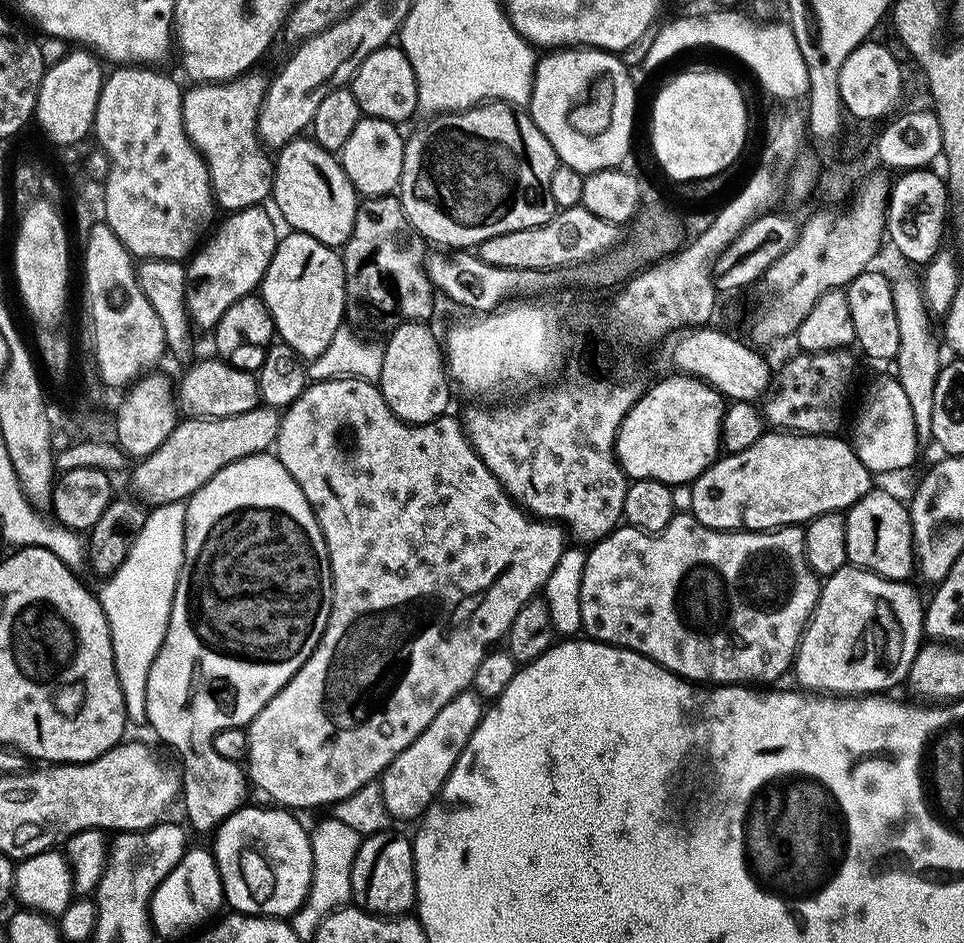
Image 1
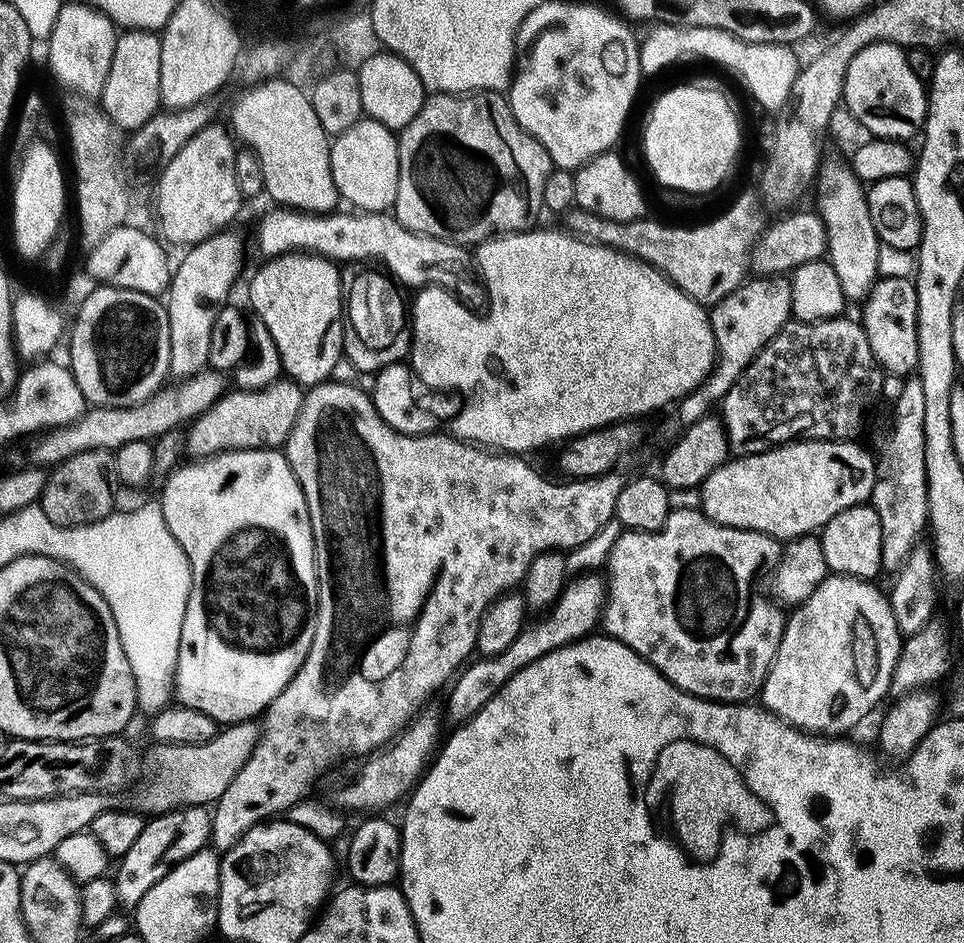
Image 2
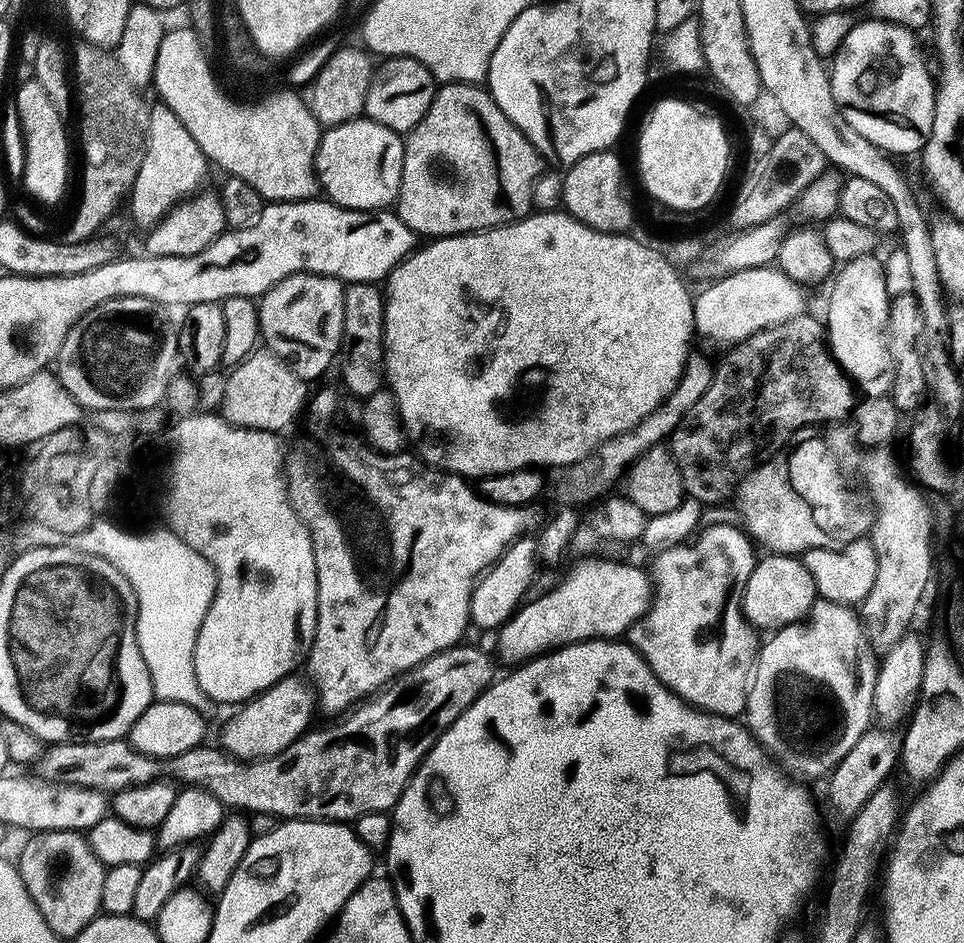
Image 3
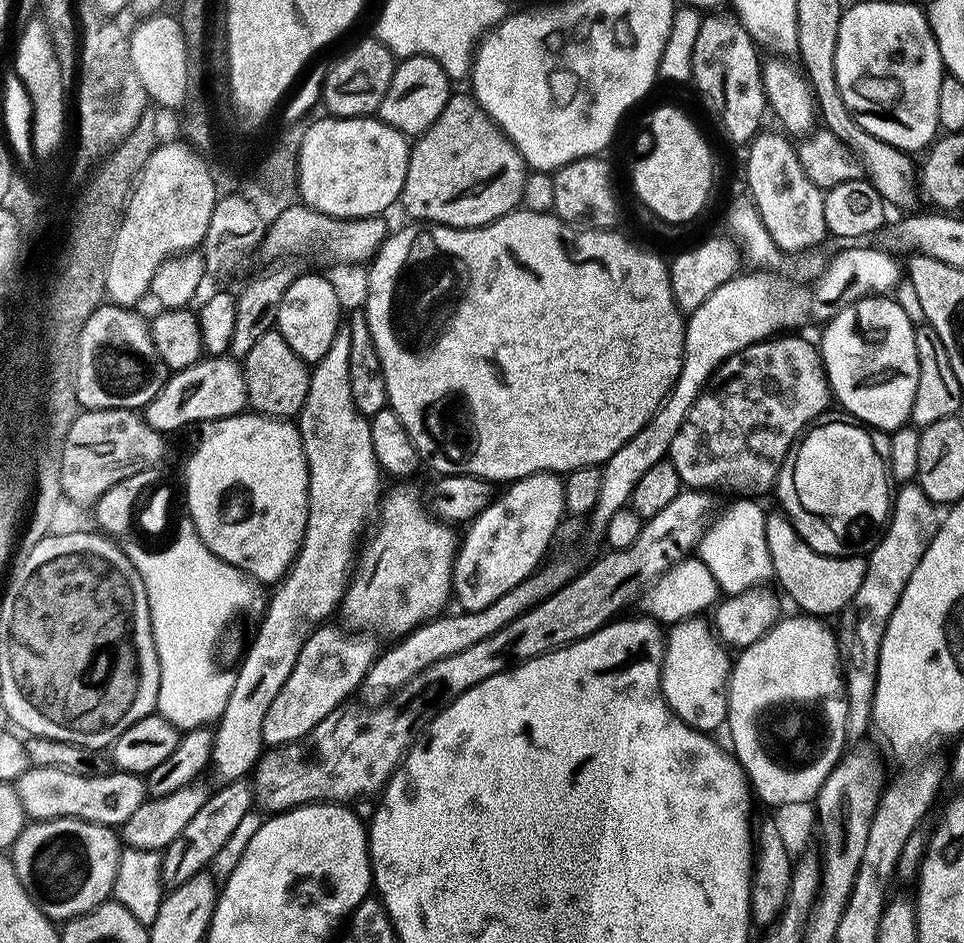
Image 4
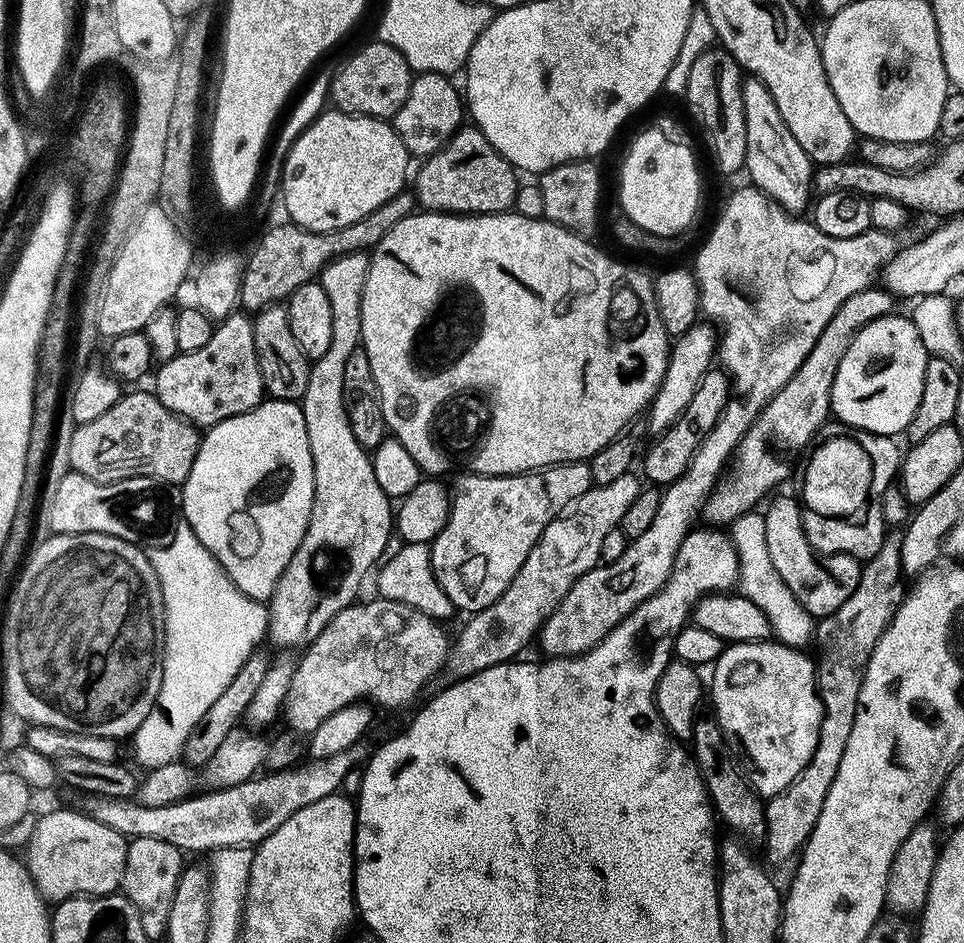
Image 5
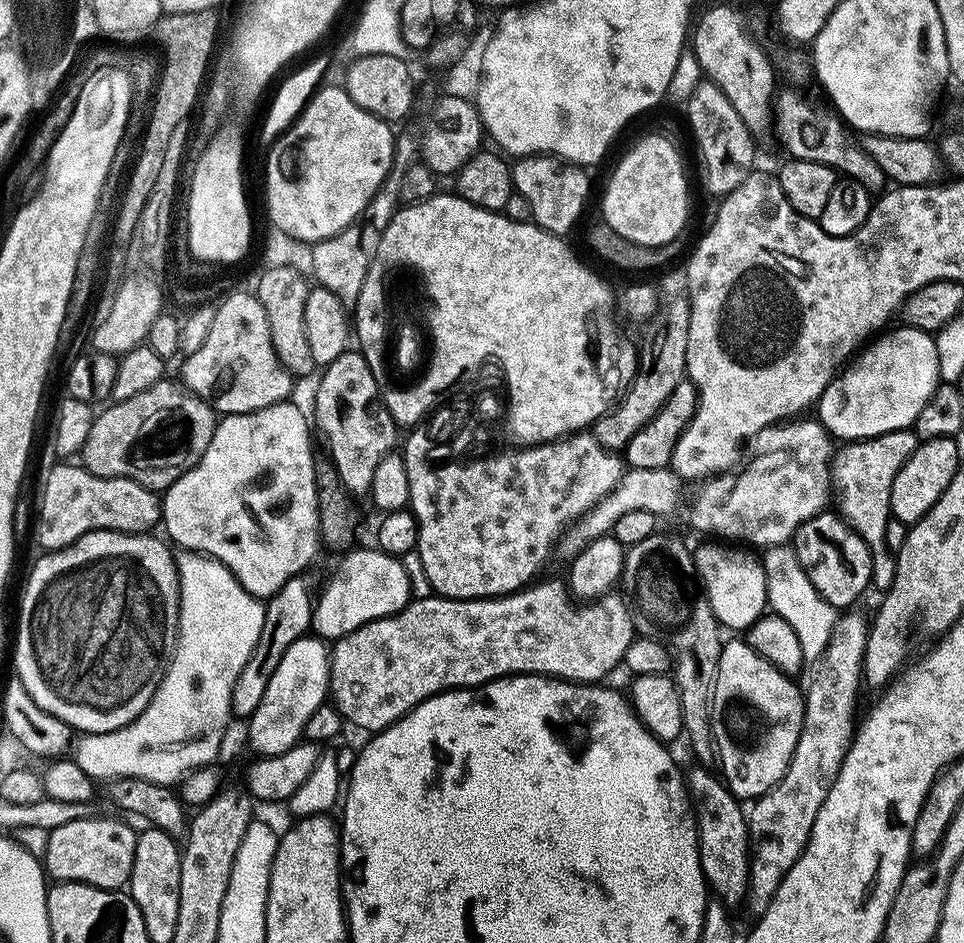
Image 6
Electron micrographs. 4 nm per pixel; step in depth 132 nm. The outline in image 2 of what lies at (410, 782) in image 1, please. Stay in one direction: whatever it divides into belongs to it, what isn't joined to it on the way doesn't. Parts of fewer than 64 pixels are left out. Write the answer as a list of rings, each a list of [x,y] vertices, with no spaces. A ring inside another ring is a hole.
[[[580,576],[577,580],[574,578],[565,583],[564,593],[557,598],[545,615],[549,616],[541,624],[536,624],[533,628],[532,625],[525,626],[518,638],[514,638],[514,642],[502,654],[473,659],[455,677],[451,685],[452,693],[448,696],[449,718],[456,720],[455,722],[469,720],[471,716],[478,714],[478,710],[482,710],[482,706],[486,706],[486,702],[490,702],[490,698],[494,698],[494,694],[498,694],[502,686],[506,686],[506,682],[510,682],[515,672],[530,666],[530,662],[553,652],[555,648],[585,639],[593,631],[591,628],[601,623],[605,599],[606,584],[601,577],[599,580],[596,576]]]

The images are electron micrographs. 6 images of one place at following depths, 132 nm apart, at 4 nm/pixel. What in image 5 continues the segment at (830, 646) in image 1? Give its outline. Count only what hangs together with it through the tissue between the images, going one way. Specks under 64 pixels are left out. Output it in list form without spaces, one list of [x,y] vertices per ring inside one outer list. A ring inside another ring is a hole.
[[[771,639],[757,640],[754,644],[729,643],[711,669],[710,696],[712,692],[712,704],[716,707],[714,719],[724,731],[724,739],[744,769],[744,775],[765,798],[786,790],[786,786],[790,786],[790,782],[802,774],[818,746],[824,704],[820,701],[817,665],[806,652]]]

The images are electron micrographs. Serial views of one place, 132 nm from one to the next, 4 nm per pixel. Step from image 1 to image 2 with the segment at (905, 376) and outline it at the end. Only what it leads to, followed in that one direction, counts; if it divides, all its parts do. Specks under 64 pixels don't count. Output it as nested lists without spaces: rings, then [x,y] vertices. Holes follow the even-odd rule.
[[[919,378],[904,381],[902,394],[894,401],[892,434],[888,445],[876,460],[876,481],[870,503],[882,522],[882,565],[885,569],[899,569],[912,549],[917,547],[920,531],[928,523],[928,491],[926,490],[926,433],[922,430],[926,405]]]

